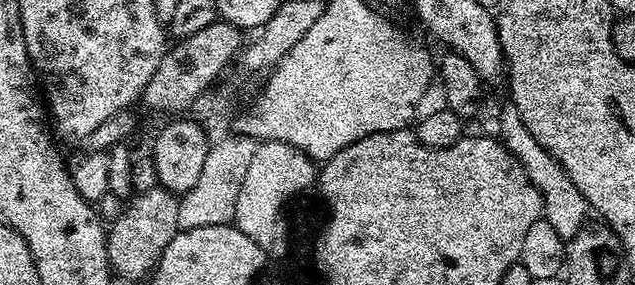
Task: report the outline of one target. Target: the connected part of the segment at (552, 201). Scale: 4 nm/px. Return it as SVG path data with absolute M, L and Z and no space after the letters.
M512 105L506 106L506 111L501 115L499 138L506 149L517 158L519 165L523 165L535 189L539 189L544 222L549 223L551 229L555 229L555 233L559 233L561 240L572 239L582 227L586 226L587 204L585 198L579 193L579 189L575 189L571 177L567 177L567 173L558 165L555 157L551 157L551 153L547 153L547 149L543 149L543 145L539 145L535 137L531 137L527 125L523 125L519 113Z

